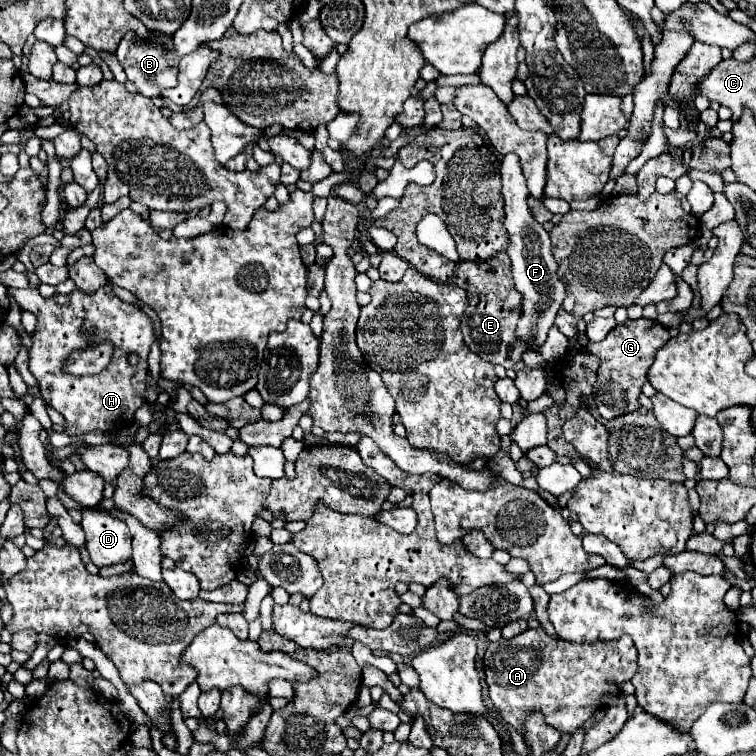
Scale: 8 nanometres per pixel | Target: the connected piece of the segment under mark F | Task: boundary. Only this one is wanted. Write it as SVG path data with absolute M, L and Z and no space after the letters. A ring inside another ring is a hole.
M509 152L503 158L501 164L501 178L503 178L503 196L505 196L505 228L509 232L509 248L507 254L513 264L513 280L517 290L523 294L523 316L517 324L517 336L527 340L533 346L541 346L547 338L549 328L555 322L557 310L563 304L565 298L565 286L561 278L557 276L557 262L553 260L551 254L551 240L545 228L533 220L529 208L527 208L527 198L529 190L521 172L519 156L515 152Z

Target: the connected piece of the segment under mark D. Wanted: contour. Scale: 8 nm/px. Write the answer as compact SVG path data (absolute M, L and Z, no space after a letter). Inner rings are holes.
M83 508L81 516L87 550L95 566L101 568L131 558L131 534L123 520L101 508Z

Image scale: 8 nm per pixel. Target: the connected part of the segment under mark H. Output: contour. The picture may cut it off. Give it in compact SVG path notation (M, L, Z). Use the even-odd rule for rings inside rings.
M101 286L93 296L85 296L85 292L75 290L67 296L55 294L53 298L43 298L39 290L33 288L7 288L9 296L19 304L19 308L29 310L37 316L37 330L33 334L33 346L29 350L29 372L39 384L41 398L47 402L47 406L53 406L57 412L61 412L67 420L67 434L77 436L93 430L101 432L117 432L125 428L127 424L133 422L133 414L139 406L147 402L147 386L145 386L145 376L147 376L147 356L149 348L155 340L153 326L147 314L143 314L139 308L133 304L127 304L119 300L109 286ZM97 340L109 340L113 344L113 356L108 368L101 370L97 376L69 376L65 372L65 360L69 352L75 352L77 348L87 348L89 344L97 344ZM135 354L139 362L133 366L129 364L129 356Z

